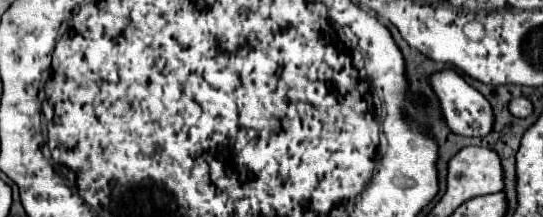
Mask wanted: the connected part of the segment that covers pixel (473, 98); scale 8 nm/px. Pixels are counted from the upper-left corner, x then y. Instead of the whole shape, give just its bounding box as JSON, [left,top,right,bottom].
[431,69,495,137]

